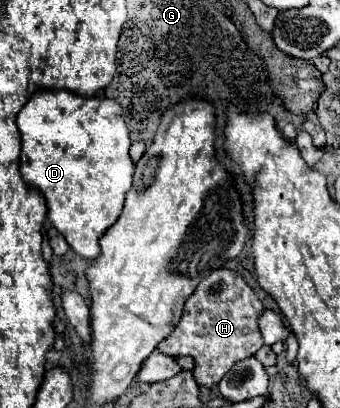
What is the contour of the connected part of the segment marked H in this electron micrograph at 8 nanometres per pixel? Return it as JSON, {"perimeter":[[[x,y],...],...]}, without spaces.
{"perimeter":[[[220,268],[206,276],[192,296],[184,302],[184,312],[168,338],[160,342],[162,354],[184,354],[194,358],[194,380],[198,386],[212,388],[218,380],[232,370],[236,360],[254,356],[264,344],[258,330],[258,316],[264,310],[258,296],[232,270]]]}

